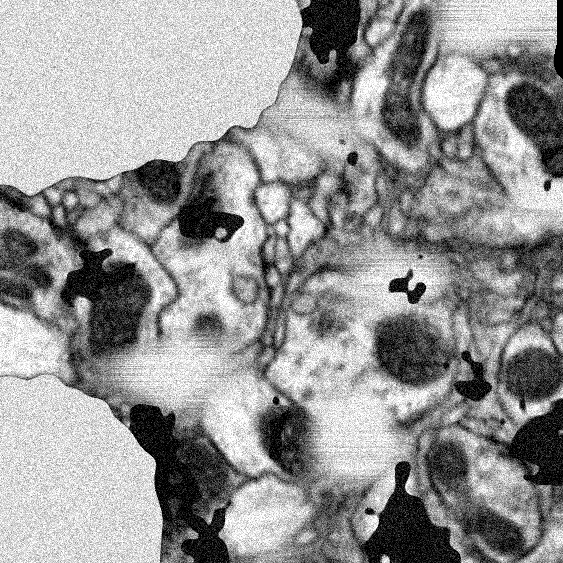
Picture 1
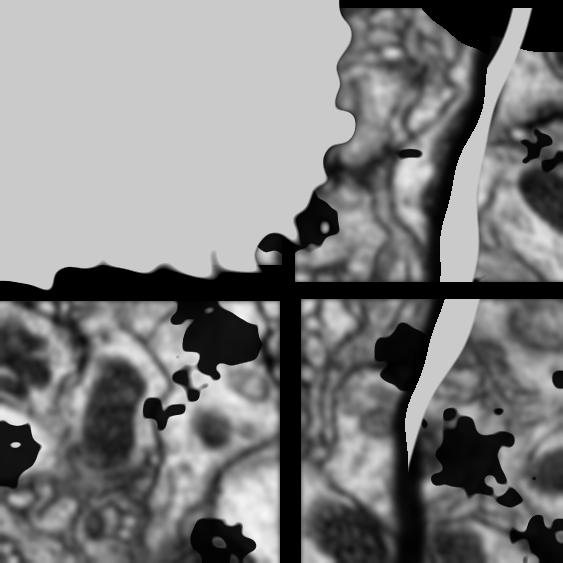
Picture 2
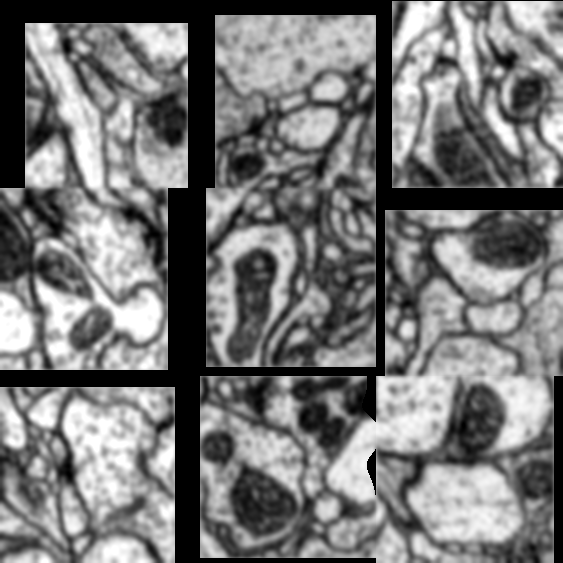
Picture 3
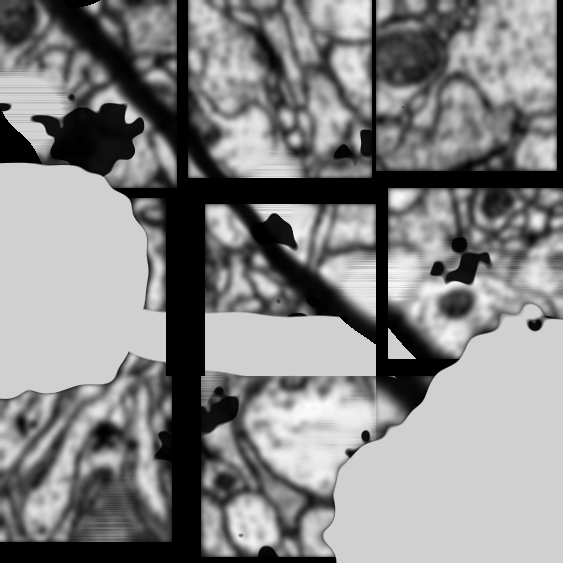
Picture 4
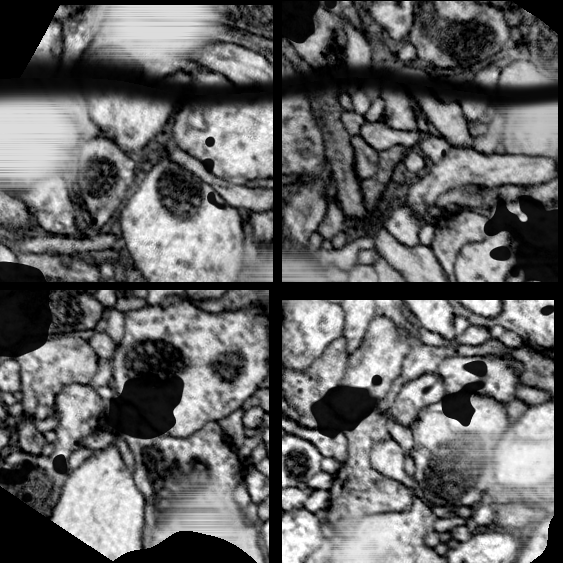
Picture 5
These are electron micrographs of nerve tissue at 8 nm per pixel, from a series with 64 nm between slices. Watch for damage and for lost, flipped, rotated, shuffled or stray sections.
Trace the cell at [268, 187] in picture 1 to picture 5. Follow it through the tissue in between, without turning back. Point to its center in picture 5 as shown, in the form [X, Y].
[359, 308]

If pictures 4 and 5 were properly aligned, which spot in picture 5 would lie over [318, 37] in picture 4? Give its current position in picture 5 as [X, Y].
[522, 409]

